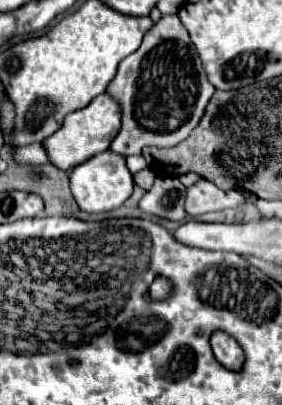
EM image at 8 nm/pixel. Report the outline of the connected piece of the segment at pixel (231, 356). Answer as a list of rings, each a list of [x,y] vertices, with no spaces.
[[[215,331],[211,335],[211,347],[213,347],[213,353],[215,353],[217,361],[223,367],[227,367],[231,371],[241,371],[243,369],[245,355],[243,355],[243,349],[239,347],[239,343],[233,337],[229,337],[223,331]]]

